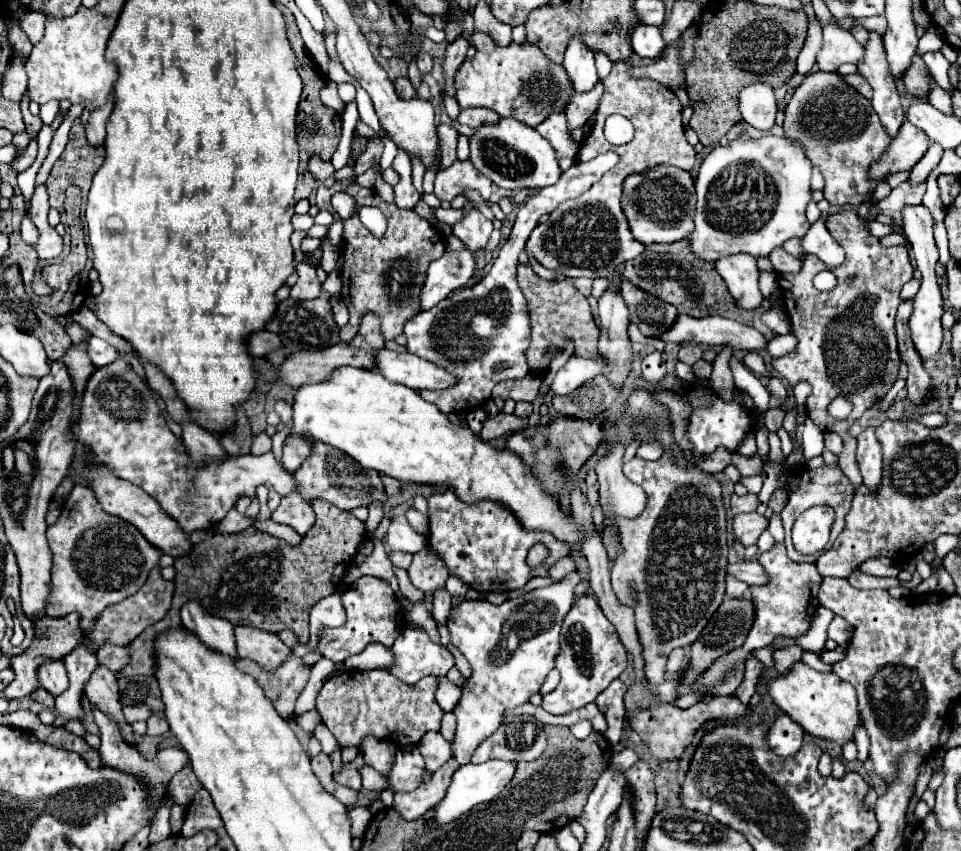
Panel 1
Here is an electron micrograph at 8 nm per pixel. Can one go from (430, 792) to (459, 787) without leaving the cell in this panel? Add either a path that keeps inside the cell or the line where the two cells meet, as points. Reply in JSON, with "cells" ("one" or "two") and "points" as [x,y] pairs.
{"cells":"two","points":[[431,811],[432,808],[445,796],[451,777],[460,766]]}

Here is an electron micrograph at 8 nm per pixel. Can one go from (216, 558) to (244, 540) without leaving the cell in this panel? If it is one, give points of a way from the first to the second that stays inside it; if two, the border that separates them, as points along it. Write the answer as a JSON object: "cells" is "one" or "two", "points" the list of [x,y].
{"cells":"one","points":[[228,545]]}

